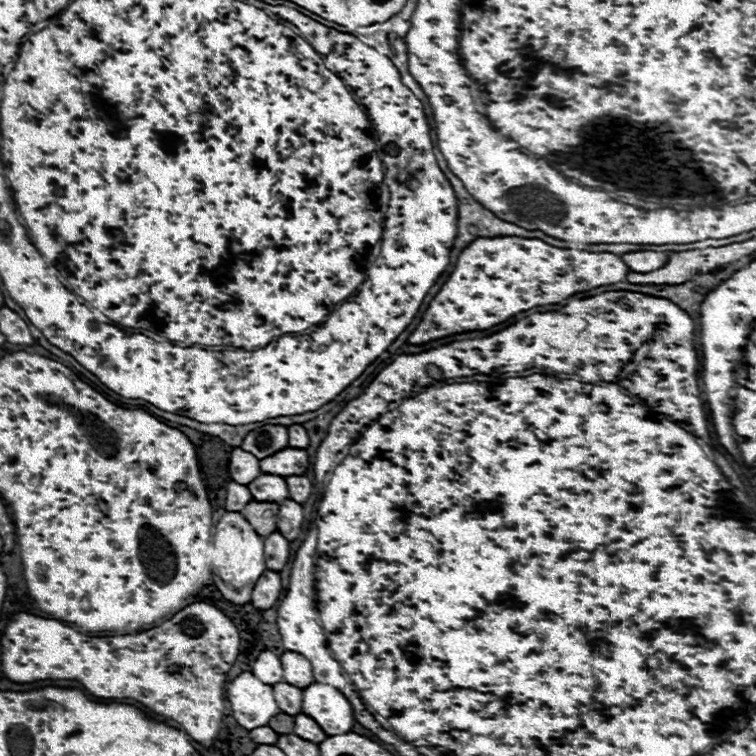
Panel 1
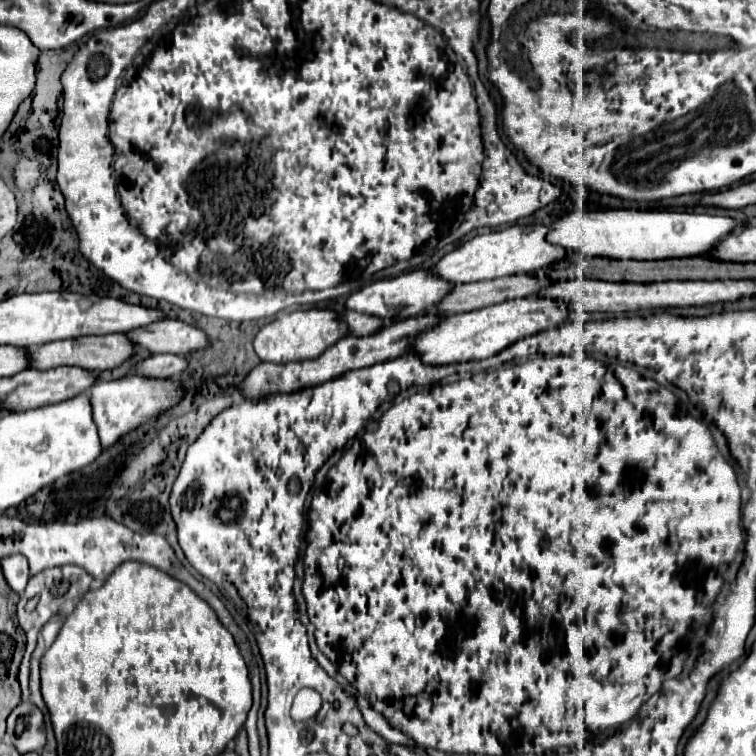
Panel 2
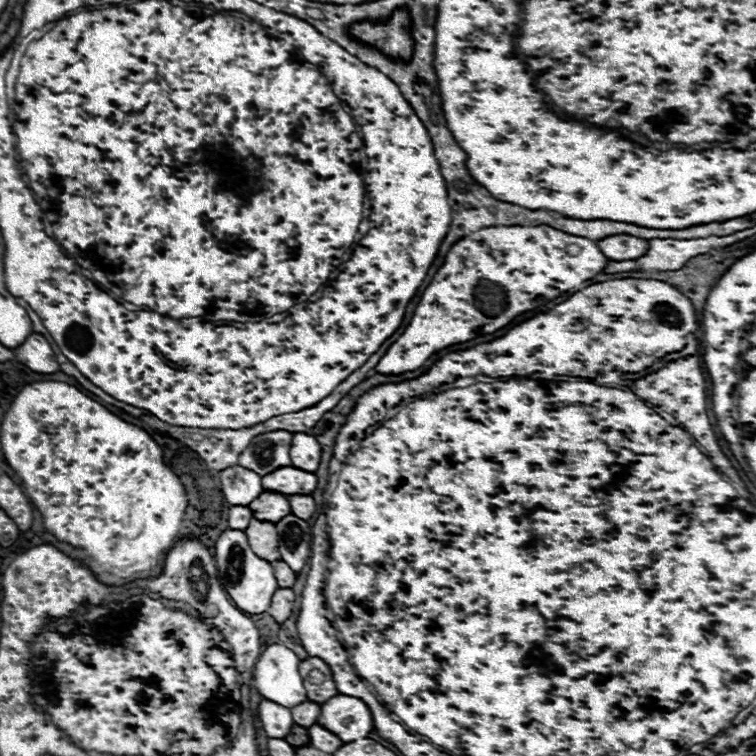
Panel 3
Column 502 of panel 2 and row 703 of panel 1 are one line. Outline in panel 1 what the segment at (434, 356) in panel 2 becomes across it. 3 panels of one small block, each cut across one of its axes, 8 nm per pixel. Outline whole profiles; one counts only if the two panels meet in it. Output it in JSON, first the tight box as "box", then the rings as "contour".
{"box":[302,682,356,736],"contour":[[[312,682],[302,690],[302,712],[314,718],[328,736],[344,734],[356,722],[352,706],[344,694],[334,686],[320,682]]]}

